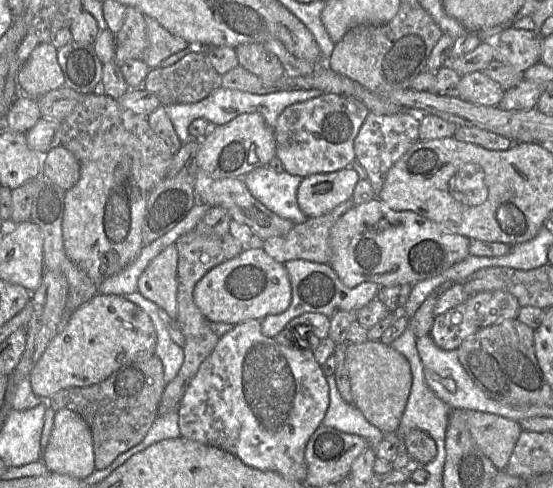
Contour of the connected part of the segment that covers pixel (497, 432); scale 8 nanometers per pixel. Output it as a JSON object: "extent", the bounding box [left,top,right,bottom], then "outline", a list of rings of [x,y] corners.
{"extent":[465,410,523,471],"outline":[[[467,410],[465,414],[467,426],[478,447],[499,471],[504,471],[523,431],[520,424],[475,410]]]}

